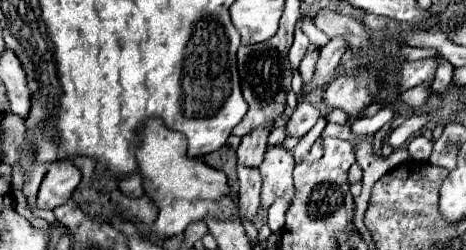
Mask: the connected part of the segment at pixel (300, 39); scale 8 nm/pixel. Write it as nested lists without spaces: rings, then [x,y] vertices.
[[[297,25],[297,27],[295,27],[295,41],[293,41],[291,49],[289,49],[289,63],[291,63],[291,69],[293,69],[293,71],[297,71],[301,59],[303,59],[305,53],[307,53],[307,47],[309,47],[309,39],[307,39],[307,35],[305,35],[305,33],[299,29],[299,25]]]

